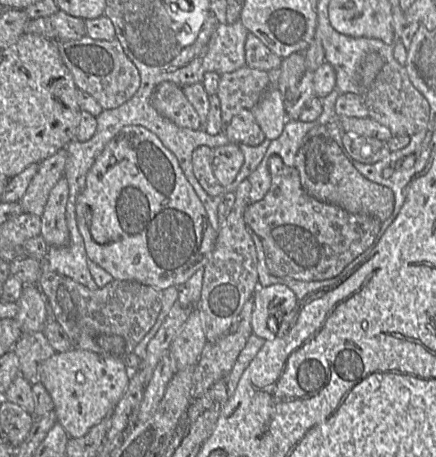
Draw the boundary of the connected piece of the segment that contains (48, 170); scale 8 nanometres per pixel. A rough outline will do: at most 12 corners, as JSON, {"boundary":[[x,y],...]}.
{"boundary":[[67,150],[39,163],[19,203],[23,212],[42,214],[64,174]]}

